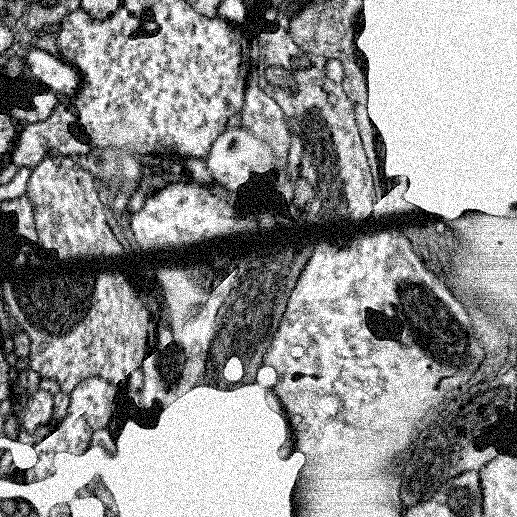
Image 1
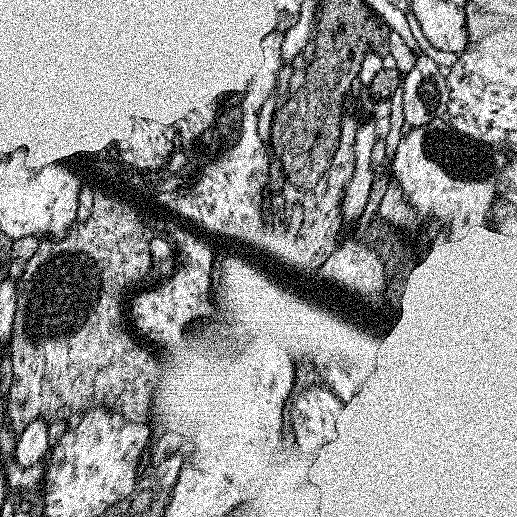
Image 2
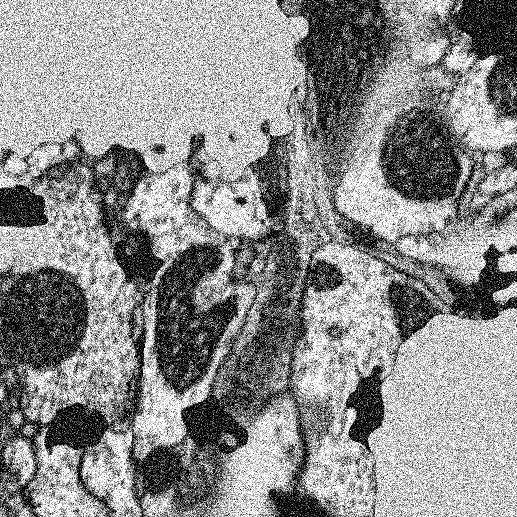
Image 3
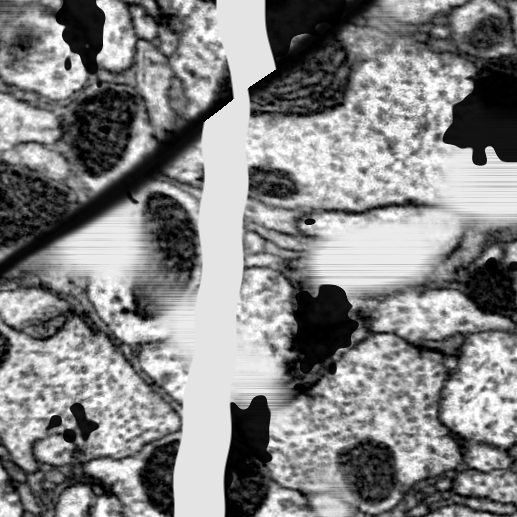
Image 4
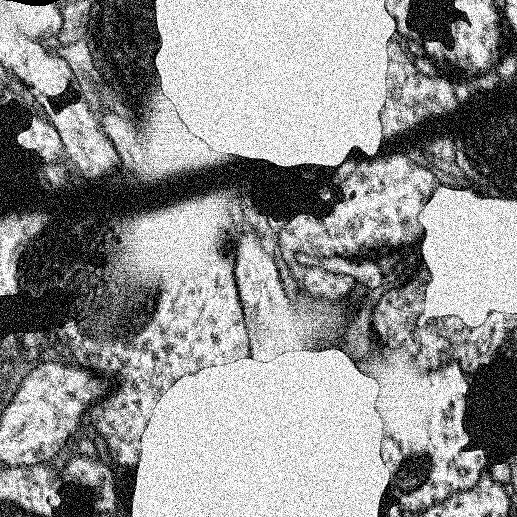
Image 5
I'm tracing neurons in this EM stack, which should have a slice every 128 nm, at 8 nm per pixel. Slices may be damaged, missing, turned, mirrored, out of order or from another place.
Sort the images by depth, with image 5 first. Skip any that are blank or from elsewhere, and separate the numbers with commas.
5, 4, 3, 1, 2

